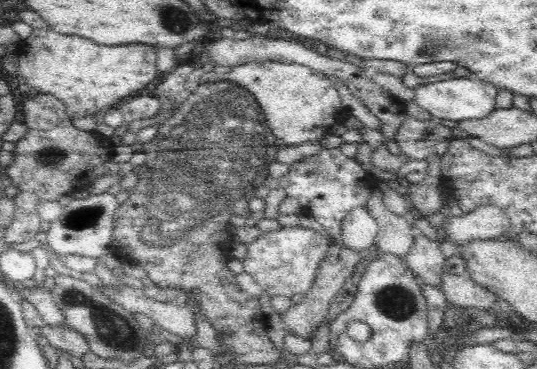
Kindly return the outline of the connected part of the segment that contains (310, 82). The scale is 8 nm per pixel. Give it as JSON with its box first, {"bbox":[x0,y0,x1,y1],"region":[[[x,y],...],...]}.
{"bbox":[218,62,345,146],"region":[[[250,62],[234,66],[218,80],[236,83],[254,95],[279,146],[296,146],[304,140],[320,141],[320,138],[331,133],[345,108],[332,80],[324,73],[302,64]]]}

